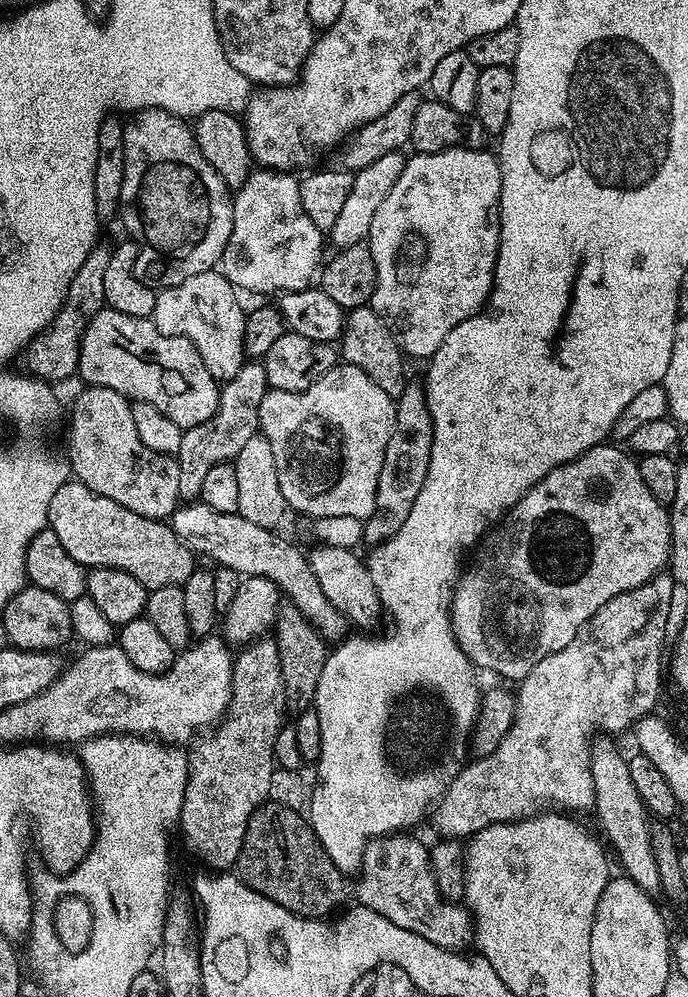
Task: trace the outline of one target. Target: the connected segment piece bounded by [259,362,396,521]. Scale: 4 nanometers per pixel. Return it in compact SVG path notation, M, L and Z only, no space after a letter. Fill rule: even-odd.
M337 363L318 382L314 382L304 392L283 392L269 387L260 403L259 431L268 440L280 440L280 436L288 436L292 428L292 420L300 420L304 412L316 412L316 416L328 416L328 420L336 420L340 428L344 428L344 444L348 444L348 476L336 484L336 492L328 492L328 496L320 496L320 500L304 500L304 492L300 488L292 488L288 484L288 468L284 468L284 460L280 460L278 482L282 486L282 494L289 509L297 508L312 518L321 516L350 515L362 521L367 520L376 505L378 490L378 474L382 474L382 458L386 458L386 442L390 442L390 434L396 421L396 400L378 386L358 366ZM296 404L296 412L288 412ZM268 408L284 408L284 412L276 412L276 416L268 416Z

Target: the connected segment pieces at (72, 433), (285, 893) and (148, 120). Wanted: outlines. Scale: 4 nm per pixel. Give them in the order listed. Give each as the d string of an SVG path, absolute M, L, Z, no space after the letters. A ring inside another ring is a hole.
M88 386L85 389L72 408L72 426L68 432L70 444L66 460L70 465L71 475L73 472L76 475L73 477L79 483L94 490L102 498L110 498L118 502L118 506L126 506L126 510L134 510L134 514L142 514L151 520L167 521L181 503L178 490L179 459L167 452L150 450L150 446L142 443L142 438L138 438L138 429L134 426L132 404L127 396L109 388Z
M273 802L258 805L246 826L246 838L242 842L242 850L235 867L240 879L254 891L257 892L260 888L270 890L271 901L278 906L290 910L295 916L319 920L331 917L337 911L335 908L343 902L346 876L334 866L330 854L326 854L311 823L305 817L303 820L302 816L299 811Z
M142 108L133 116L136 117L132 121L129 119L124 125L126 162L124 163L124 181L122 182L122 198L120 199L122 220L124 216L124 224L128 227L127 235L135 240L136 245L140 247L136 271L140 273L147 283L153 286L173 288L175 284L186 282L198 274L213 271L223 261L226 242L230 242L233 197L230 195L228 185L222 182L222 178L214 170L214 166L210 166L210 162L206 162L206 158L202 158L202 150L198 150L198 142L196 141L193 125L185 117L175 116L174 113L167 112L161 108Z

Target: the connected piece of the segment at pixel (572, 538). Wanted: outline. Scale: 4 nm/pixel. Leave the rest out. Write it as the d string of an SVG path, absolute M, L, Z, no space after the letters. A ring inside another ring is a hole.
M595 444L577 460L550 470L476 545L476 564L463 569L450 593L450 615L460 648L477 669L489 668L513 682L523 680L542 658L570 646L574 634L610 598L642 586L669 567L669 509L646 490L639 463L610 444Z

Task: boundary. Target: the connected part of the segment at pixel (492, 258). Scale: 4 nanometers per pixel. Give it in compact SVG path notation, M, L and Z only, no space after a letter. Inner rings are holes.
M451 148L448 152L435 152L434 154L416 154L405 163L398 182L386 194L382 206L378 206L378 214L374 214L374 222L370 226L366 237L369 250L374 254L376 267L376 289L370 304L376 312L388 321L400 341L400 347L409 357L424 356L430 358L446 342L450 330L458 326L463 320L477 315L480 308L492 295L492 285L496 279L496 262L500 254L500 162L488 150L479 148Z

